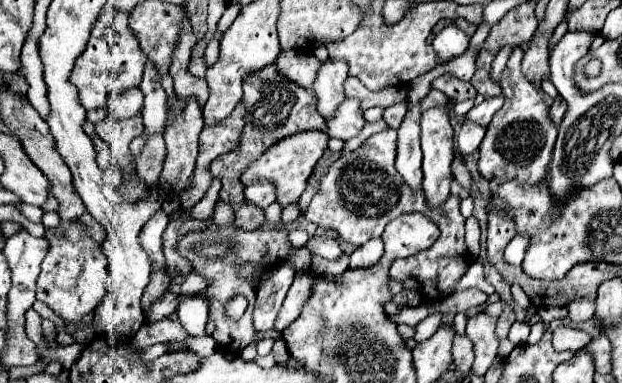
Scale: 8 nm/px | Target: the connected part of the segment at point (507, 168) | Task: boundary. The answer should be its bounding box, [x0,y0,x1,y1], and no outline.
[478,47,558,187]

